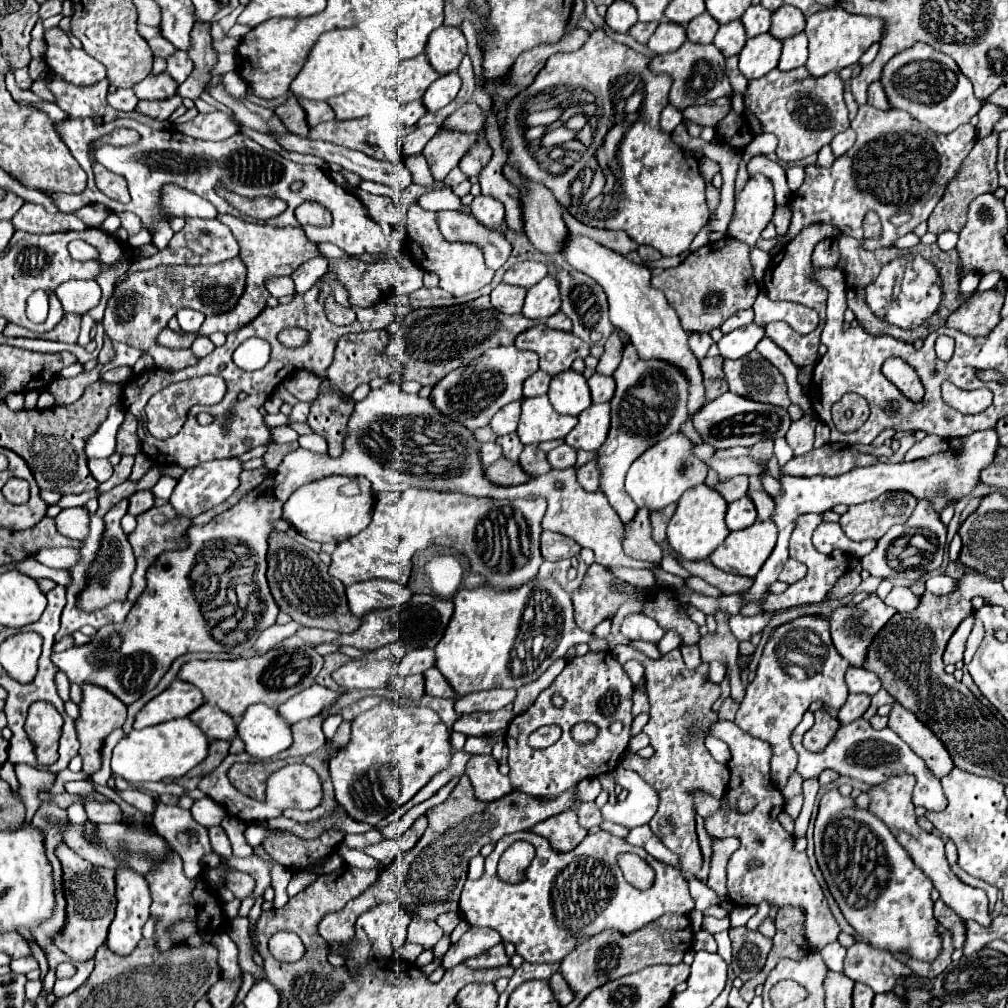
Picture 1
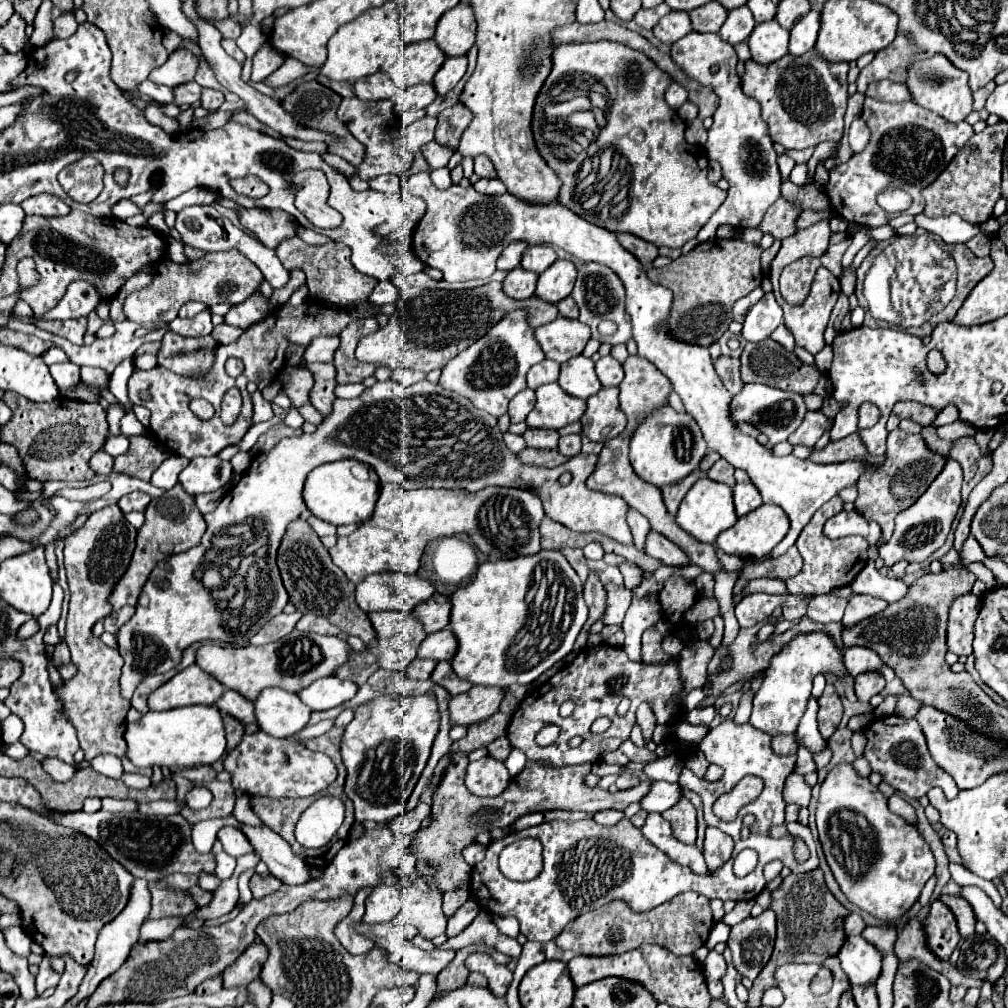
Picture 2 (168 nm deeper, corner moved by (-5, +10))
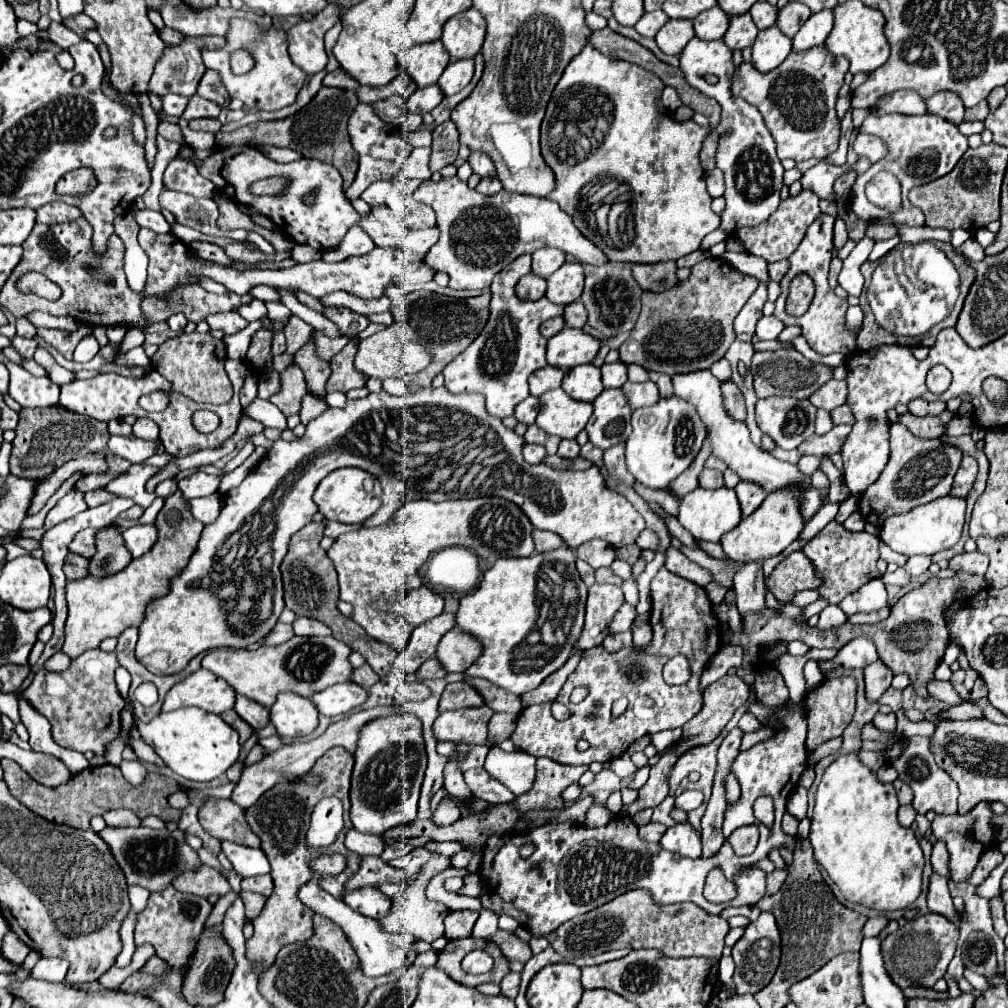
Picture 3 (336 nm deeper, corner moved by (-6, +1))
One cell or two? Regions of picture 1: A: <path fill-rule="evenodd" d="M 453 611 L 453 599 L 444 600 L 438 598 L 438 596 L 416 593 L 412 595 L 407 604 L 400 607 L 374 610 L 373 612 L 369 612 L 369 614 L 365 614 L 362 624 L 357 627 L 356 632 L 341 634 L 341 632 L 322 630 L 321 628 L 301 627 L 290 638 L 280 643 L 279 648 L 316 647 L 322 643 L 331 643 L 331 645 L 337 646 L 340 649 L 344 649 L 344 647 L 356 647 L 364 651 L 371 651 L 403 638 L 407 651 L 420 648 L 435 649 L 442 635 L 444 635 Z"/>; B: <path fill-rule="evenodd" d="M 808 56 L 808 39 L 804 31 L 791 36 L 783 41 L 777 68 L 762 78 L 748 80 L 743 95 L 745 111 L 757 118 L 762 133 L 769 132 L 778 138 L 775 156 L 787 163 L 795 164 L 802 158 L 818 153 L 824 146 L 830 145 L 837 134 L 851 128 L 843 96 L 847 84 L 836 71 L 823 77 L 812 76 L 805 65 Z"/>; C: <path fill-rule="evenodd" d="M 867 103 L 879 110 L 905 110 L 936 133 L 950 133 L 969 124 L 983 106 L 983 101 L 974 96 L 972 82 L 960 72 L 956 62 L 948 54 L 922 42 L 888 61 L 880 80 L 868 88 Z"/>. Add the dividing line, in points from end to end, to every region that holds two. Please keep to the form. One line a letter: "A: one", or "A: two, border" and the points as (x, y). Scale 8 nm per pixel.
A: one
B: two, border (804, 65), (788, 70), (777, 68)
C: two, border (879, 81), (886, 94), (891, 107)

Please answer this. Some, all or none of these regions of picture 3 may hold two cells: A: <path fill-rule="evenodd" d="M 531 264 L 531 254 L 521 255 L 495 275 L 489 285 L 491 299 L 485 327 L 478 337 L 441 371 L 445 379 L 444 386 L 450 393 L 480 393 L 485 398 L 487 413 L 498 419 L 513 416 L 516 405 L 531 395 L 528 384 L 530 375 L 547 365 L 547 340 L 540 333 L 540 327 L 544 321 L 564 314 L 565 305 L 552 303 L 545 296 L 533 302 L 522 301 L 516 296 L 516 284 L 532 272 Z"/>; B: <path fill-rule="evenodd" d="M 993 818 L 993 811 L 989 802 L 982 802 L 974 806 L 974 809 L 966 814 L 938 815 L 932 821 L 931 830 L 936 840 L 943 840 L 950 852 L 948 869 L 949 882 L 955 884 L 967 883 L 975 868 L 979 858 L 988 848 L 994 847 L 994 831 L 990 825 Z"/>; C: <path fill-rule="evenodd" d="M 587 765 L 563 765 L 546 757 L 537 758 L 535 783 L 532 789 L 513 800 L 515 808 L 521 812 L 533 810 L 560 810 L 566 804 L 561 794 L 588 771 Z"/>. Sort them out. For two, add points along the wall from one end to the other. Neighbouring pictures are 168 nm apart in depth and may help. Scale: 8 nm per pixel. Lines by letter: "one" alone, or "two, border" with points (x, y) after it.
A: one
B: one
C: one

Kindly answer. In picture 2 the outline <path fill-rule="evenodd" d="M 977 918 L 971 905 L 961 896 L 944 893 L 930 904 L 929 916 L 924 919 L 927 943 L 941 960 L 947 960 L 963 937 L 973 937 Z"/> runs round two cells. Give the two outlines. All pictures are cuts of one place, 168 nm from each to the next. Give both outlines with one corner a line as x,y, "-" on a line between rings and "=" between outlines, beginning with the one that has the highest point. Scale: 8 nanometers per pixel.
944,893
940,896
940,899
942,903
949,905
949,909
951,909
951,912
955,915
960,936
967,939
976,935
975,925
977,924
977,918
971,905
969,905
964,898
961,898
960,895
953,896
949,893
=
941,899
930,904
929,916
924,919
927,943
941,960
947,960
962,938
955,915

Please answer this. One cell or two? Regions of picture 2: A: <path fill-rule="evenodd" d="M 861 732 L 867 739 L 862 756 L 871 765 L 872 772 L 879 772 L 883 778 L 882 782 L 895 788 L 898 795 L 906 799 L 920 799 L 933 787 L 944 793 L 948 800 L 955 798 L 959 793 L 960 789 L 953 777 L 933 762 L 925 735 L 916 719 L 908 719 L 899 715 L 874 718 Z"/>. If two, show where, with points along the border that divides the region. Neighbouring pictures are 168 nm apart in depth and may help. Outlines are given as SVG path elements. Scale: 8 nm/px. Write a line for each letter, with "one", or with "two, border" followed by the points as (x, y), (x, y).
A: one

